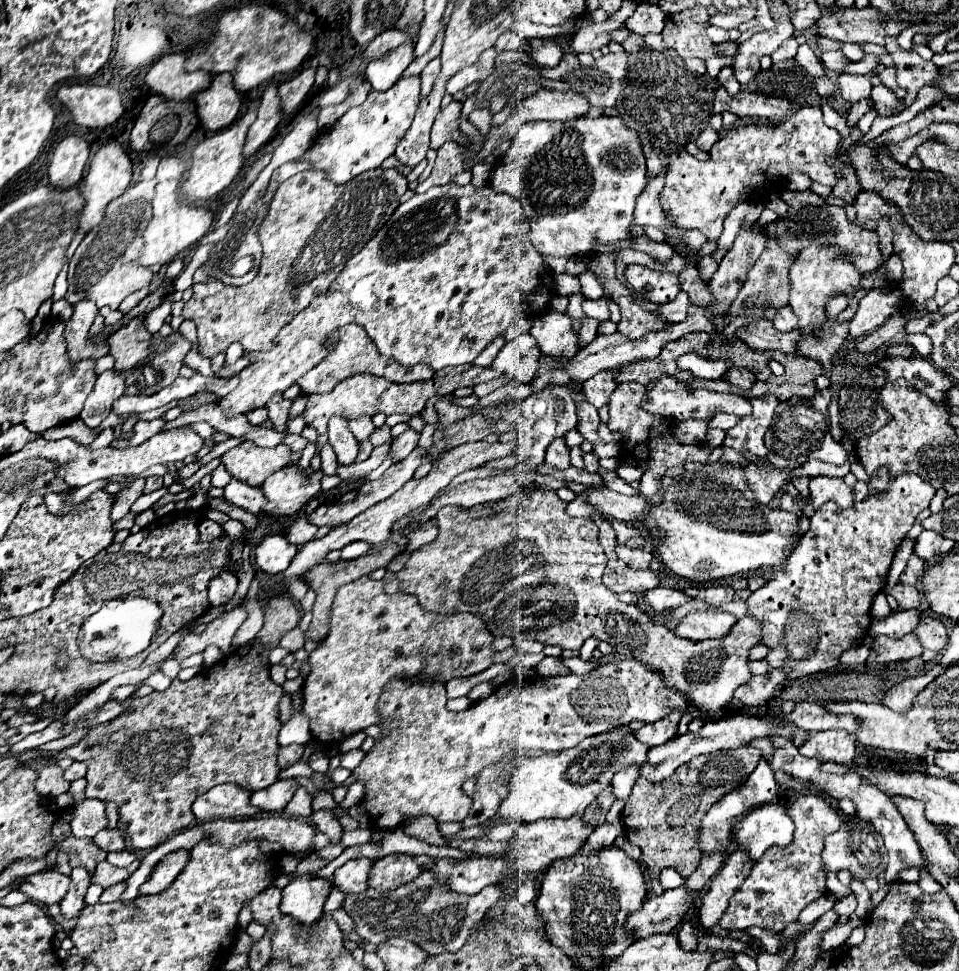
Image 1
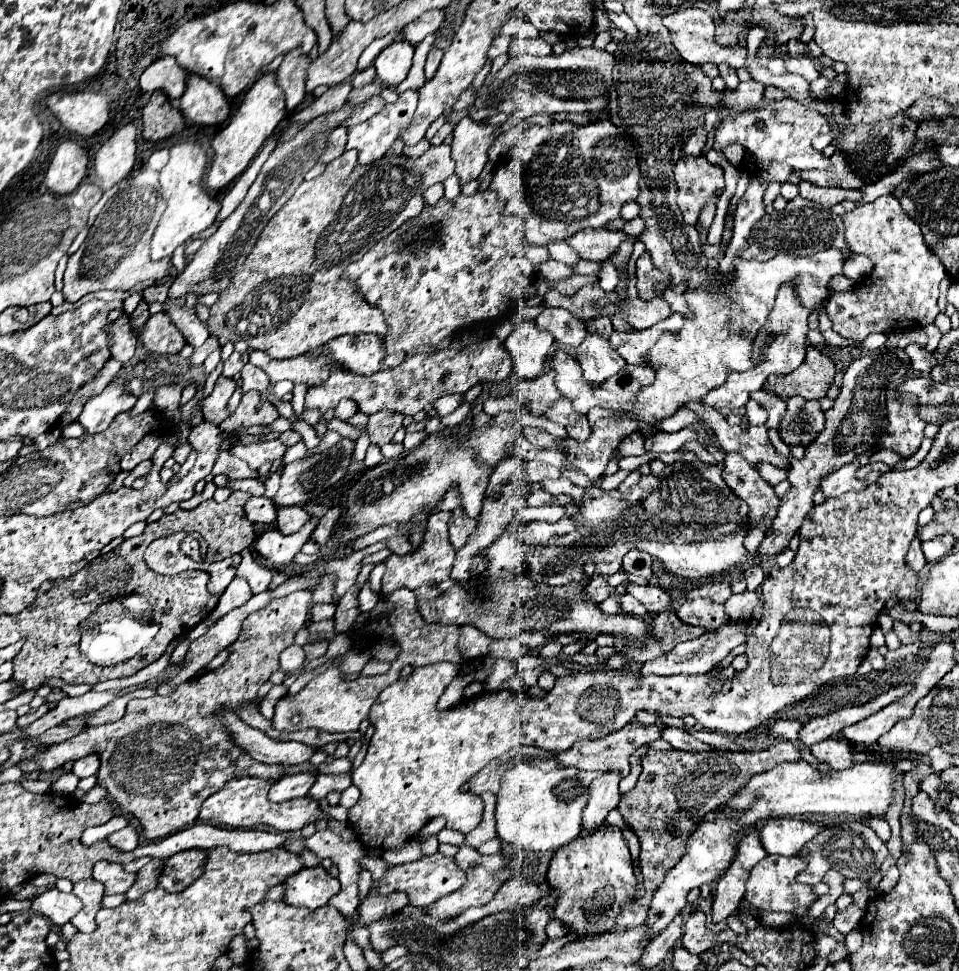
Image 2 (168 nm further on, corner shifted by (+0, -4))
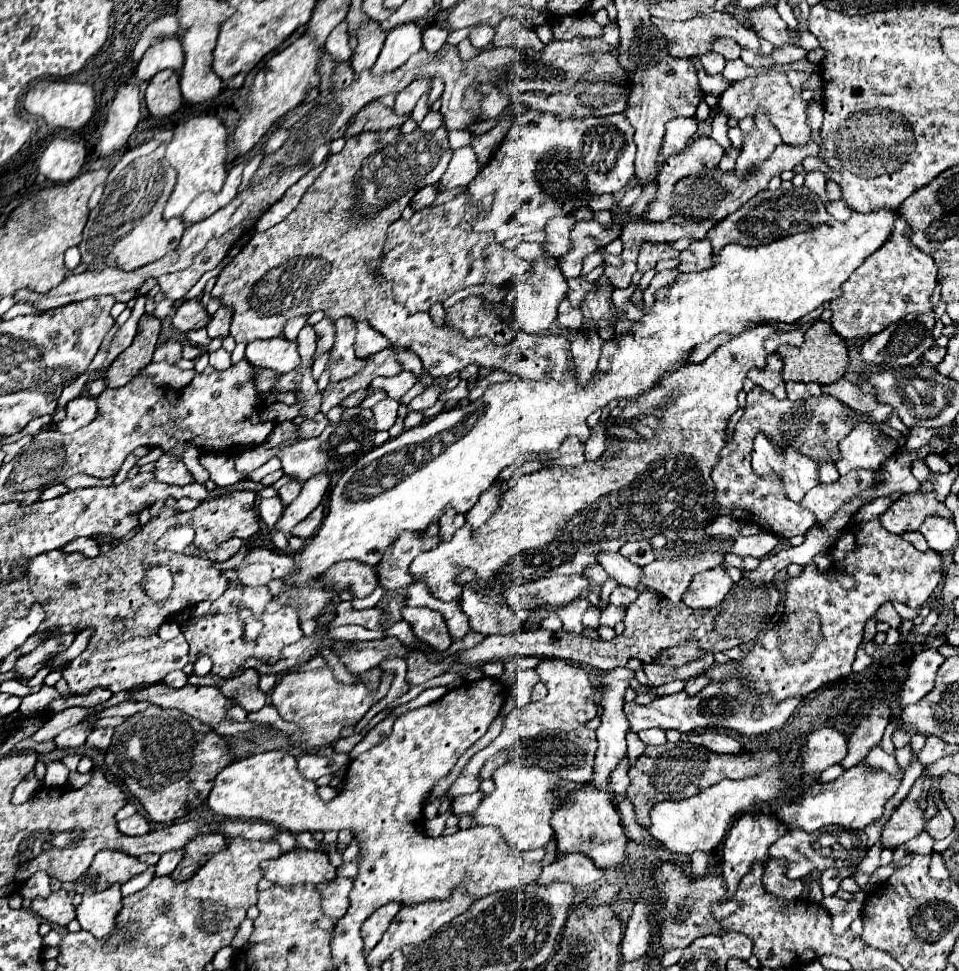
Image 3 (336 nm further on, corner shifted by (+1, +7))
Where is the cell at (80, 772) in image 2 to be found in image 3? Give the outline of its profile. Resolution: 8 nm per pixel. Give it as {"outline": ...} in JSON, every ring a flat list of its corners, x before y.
{"outline":[[93,729,91,735,87,737,87,745,89,747,99,747,99,749,107,749,109,743,111,743,111,737,113,737,113,731,111,729]]}

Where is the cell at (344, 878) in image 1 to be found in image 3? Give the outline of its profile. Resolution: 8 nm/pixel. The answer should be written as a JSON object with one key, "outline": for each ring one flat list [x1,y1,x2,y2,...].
{"outline":[[345,877,333,879,331,883,319,883,319,887,315,887,321,895,323,913,333,921,341,919,347,913,351,887,353,887,353,879,345,879]]}

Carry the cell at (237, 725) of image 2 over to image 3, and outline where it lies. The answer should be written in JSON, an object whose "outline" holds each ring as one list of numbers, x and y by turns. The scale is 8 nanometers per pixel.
{"outline":[[153,683,153,685,141,685,141,687,135,687,129,691,131,699,135,701,149,701,149,703,155,703,163,709,179,709,179,711,185,711,187,715,199,719,201,723,205,725,211,725,217,733,221,735,237,735,237,733,245,733,245,731,251,731,255,725,253,723,235,723,235,721,227,721,225,719,225,713,227,713,227,699,223,697,223,693,219,691,219,687,195,687,195,685,185,685,181,689,175,689,175,687,169,687,165,683]]}

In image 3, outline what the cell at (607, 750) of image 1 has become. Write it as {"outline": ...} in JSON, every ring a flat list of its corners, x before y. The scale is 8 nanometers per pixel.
{"outline":[[505,763,493,773,495,789,489,793,477,807,475,813,471,813,475,825,497,825,505,837,505,841,519,851,539,849,549,843,553,837,553,829,549,825,551,813,559,803,565,803,567,797,573,795,577,789,577,783,563,781,555,775,545,773,539,767,523,767,515,763]]}

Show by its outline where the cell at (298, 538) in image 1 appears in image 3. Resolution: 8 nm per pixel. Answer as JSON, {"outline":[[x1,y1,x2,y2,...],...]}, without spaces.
{"outline":[[289,481,289,483,285,483,285,485,277,491,277,495,279,495,279,499,283,501,283,505,289,505,289,503,295,501,295,497,299,495,299,491,301,491,301,483,299,483,299,481]]}

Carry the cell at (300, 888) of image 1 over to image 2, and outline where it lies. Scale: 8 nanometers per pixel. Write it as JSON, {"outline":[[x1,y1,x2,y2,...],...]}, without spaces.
{"outline":[[322,866,318,868,302,868,300,872,292,874,286,882,286,892,284,892,284,902,296,908,308,908,316,910,340,890,340,882,332,876,326,874]]}

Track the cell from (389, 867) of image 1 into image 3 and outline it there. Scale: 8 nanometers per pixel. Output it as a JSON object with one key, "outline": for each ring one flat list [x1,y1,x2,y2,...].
{"outline":[[387,903,387,905,383,905,379,911,375,911,375,913,363,923,363,927,361,927,361,937,363,937,363,941,365,941,365,947,363,947,363,953,365,953,365,955,379,943,379,939,383,937,383,933,387,931,389,923,395,919,395,915,397,915,399,909,401,909,399,903]]}

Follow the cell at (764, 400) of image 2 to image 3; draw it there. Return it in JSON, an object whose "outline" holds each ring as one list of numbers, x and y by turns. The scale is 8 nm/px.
{"outline":[[773,353,773,355,767,355,767,365,763,369,751,369,748,372,747,377,763,387,765,391,773,393,777,399,785,399,785,381,781,379,781,369,783,369,783,359,779,353]]}

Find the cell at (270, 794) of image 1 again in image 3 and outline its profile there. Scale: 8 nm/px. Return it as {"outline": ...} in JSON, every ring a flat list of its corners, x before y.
{"outline":[[307,753,299,759,299,773,311,781,323,777,323,775,331,775,337,769,345,767,349,763,349,755,347,753,333,753,333,755,313,755]]}

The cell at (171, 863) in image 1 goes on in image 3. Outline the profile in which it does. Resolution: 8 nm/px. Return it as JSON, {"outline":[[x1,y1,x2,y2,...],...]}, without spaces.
{"outline":[[207,833,207,835,199,835,199,839,193,839,191,843,187,843,185,847,185,859,177,865,177,869,173,871,173,879,175,881,187,881,191,879,191,875,195,875,195,871,199,867,203,867,211,855,223,851,227,847,227,839,221,833]]}

